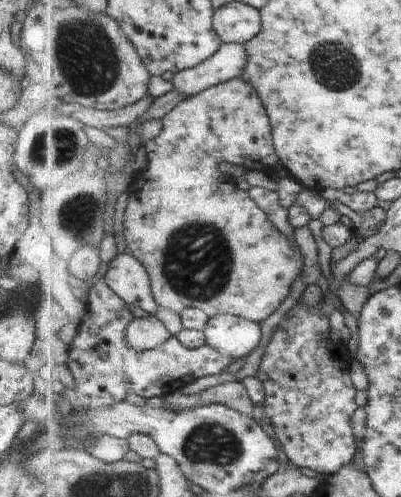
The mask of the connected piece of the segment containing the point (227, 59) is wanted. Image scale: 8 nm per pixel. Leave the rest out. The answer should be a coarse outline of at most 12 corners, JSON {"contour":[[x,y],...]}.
{"contour":[[224,43],[212,59],[179,71],[173,86],[185,99],[241,77],[249,55]]}

